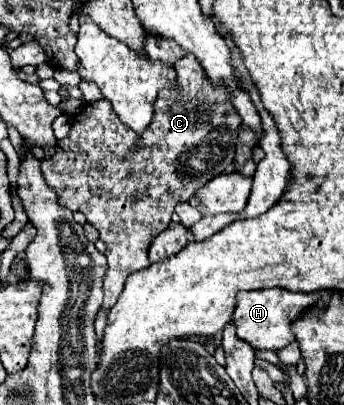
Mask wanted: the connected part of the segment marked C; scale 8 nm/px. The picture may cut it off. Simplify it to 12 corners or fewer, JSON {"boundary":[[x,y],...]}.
{"boundary":[[186,54],[156,144],[86,104],[42,174],[106,242],[104,304],[178,202],[234,160],[240,116]]}

